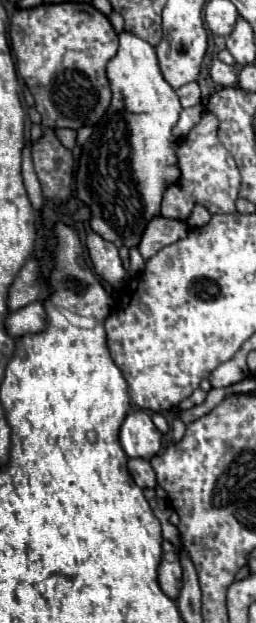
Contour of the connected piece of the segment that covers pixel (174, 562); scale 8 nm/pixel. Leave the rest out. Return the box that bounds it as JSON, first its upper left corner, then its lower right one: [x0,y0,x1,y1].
[159,541,181,601]

